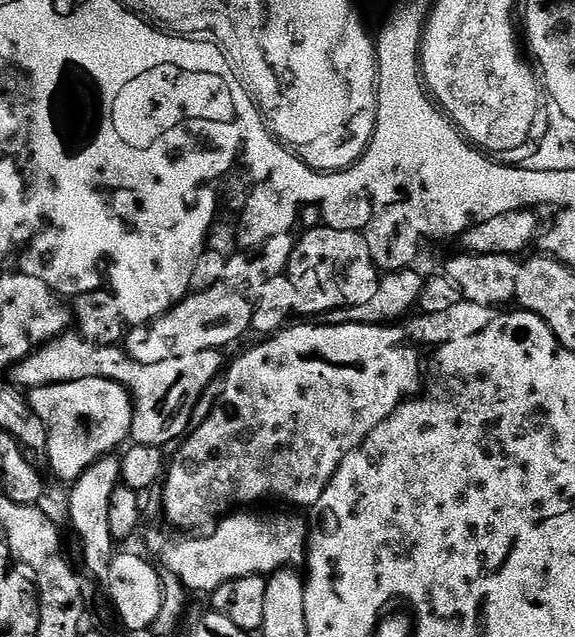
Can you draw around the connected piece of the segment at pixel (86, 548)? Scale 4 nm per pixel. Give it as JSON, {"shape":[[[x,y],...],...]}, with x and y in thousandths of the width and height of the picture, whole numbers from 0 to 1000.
{"shape":[[[195,713],[177,716],[141,750],[122,761],[123,780],[117,785],[117,810],[123,815],[123,829],[137,840],[137,854],[144,859],[144,885],[162,909],[184,914],[190,907],[190,889],[203,870],[203,851],[190,832],[190,788],[197,788],[200,768],[209,765],[209,717]]]}

